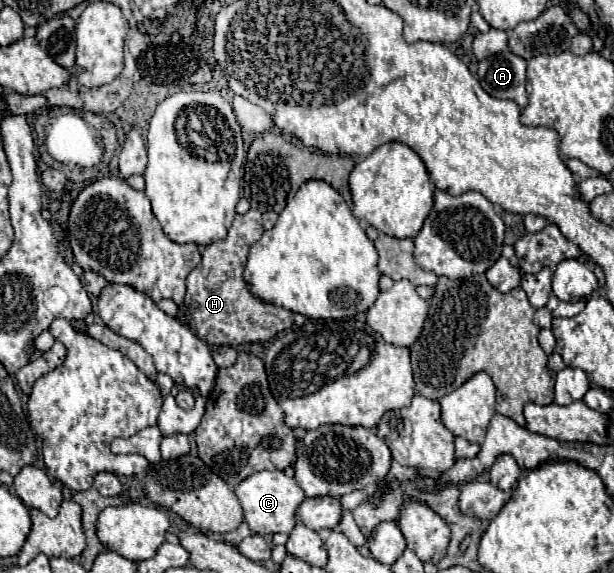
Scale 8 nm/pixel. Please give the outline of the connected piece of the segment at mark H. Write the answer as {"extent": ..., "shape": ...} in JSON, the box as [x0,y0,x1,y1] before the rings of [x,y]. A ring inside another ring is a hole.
{"extent":[185,209,293,347],"shape":[[[249,209],[245,215],[237,215],[229,229],[229,235],[223,241],[207,245],[199,267],[193,269],[187,277],[185,307],[191,315],[187,325],[209,345],[237,347],[241,343],[263,343],[293,325],[293,311],[251,295],[243,279],[249,247],[261,239],[263,231],[263,219],[257,209]]]}

